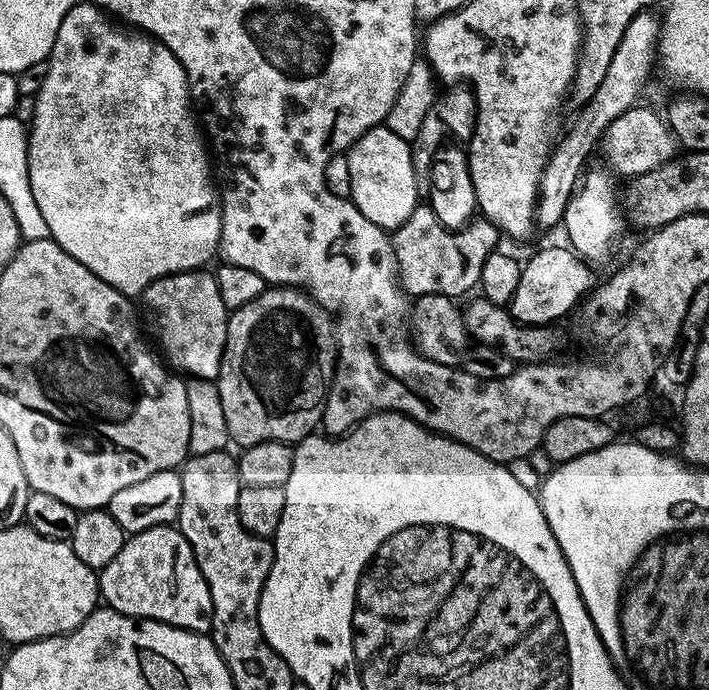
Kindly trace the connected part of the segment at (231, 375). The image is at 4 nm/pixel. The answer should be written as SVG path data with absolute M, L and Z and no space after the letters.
M272 286L254 302L235 309L228 317L228 341L224 347L218 387L222 398L222 414L226 414L229 441L241 449L258 442L277 440L299 445L313 435L312 428L321 423L324 400L336 370L336 329L334 320L311 295L292 286Z

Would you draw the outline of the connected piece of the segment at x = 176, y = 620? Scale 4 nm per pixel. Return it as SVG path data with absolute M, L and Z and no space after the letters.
M160 524L150 530L133 532L127 537L114 557L98 576L100 594L103 603L127 616L142 620L157 620L175 628L184 628L188 632L208 634L212 631L212 599L206 586L206 578L202 578L202 570L198 570L198 562L190 550L190 542L181 534L179 527Z

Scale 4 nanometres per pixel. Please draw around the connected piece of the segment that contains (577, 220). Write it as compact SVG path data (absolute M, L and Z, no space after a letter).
M588 170L583 173L582 183L572 193L562 221L562 228L568 231L567 243L572 251L593 265L602 263L611 254L612 243L615 242L616 236L624 232L624 220L626 224L625 213L618 201L618 188L616 192L616 184L612 181L613 173L608 170L603 171Z

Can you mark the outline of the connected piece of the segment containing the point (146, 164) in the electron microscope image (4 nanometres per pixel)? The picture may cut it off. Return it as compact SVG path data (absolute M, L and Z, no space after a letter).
M78 2L72 7L70 14L66 14L62 26L58 26L58 38L52 47L52 55L46 61L48 73L40 84L40 93L36 96L36 113L32 116L32 122L30 121L30 188L43 217L46 218L51 239L55 240L58 246L62 246L66 254L70 254L95 276L102 278L102 282L114 286L124 296L136 298L159 276L195 272L203 269L207 265L204 263L211 256L217 255L222 230L222 196L218 188L216 192L216 184L212 181L212 164L208 161L209 145L206 143L201 121L199 124L192 113L194 101L184 67L178 62L176 55L156 37L139 30L132 30L132 33L123 32L122 29L115 28L111 22L113 23L105 9L96 7L92 2Z

